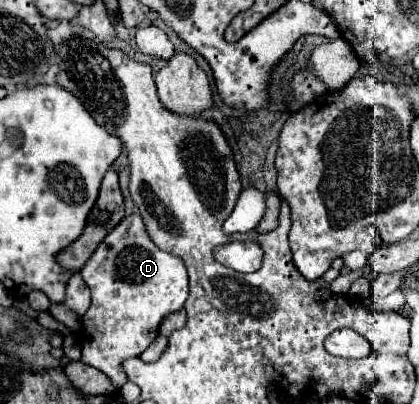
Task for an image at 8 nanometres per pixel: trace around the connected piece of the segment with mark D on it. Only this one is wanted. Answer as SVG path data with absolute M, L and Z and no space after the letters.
M129 215L103 239L103 243L95 249L95 253L79 273L87 283L87 287L91 289L91 307L81 317L83 331L85 331L81 361L105 373L115 383L115 387L121 387L123 383L127 383L123 361L131 357L139 357L157 337L161 319L183 307L189 293L187 269L183 269L183 263L175 255L163 253L151 241L141 215Z

